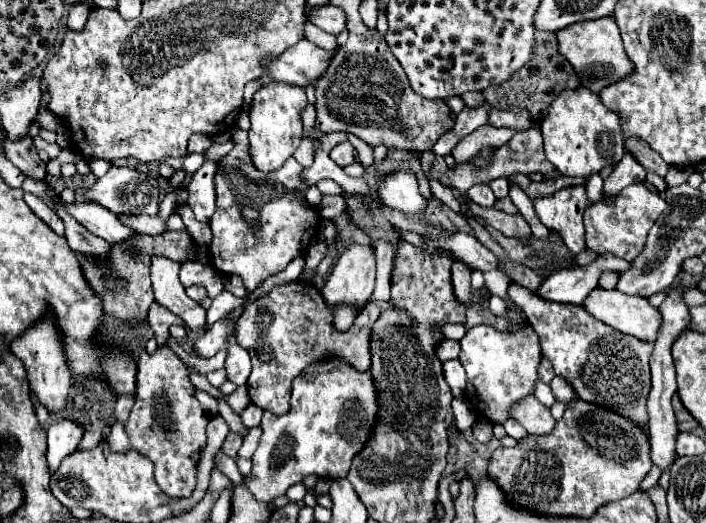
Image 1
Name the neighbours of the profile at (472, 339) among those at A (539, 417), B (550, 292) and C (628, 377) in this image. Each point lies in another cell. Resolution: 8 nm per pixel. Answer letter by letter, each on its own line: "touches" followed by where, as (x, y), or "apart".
A: touches (518, 404)
B: apart
C: touches (538, 338)

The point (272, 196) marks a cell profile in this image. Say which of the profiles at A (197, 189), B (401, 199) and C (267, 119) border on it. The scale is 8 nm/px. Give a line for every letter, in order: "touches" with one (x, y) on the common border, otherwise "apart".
A: touches (215, 191)
B: apart
C: touches (254, 162)

